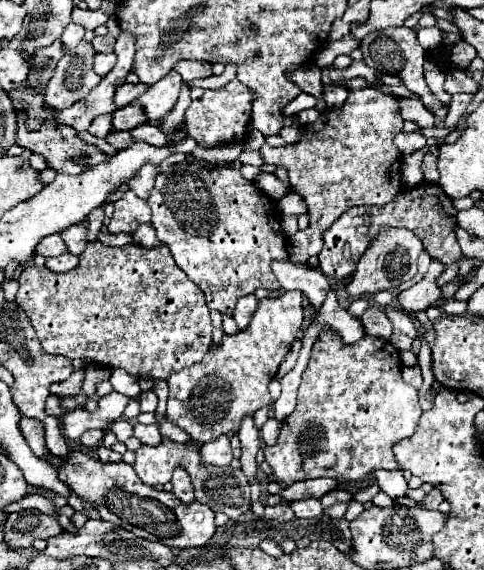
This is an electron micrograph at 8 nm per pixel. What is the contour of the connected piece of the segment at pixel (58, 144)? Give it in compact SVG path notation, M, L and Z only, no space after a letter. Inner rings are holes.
M23 113L17 115L19 117L19 133L17 133L17 145L31 149L33 153L39 153L47 159L49 167L57 169L59 173L69 173L69 175L77 175L81 173L87 165L95 165L105 161L105 153L99 151L95 145L85 143L75 129L65 127L65 125L57 125L57 121L53 117L49 117L47 121L43 121L39 131L29 131L27 125L23 125Z

